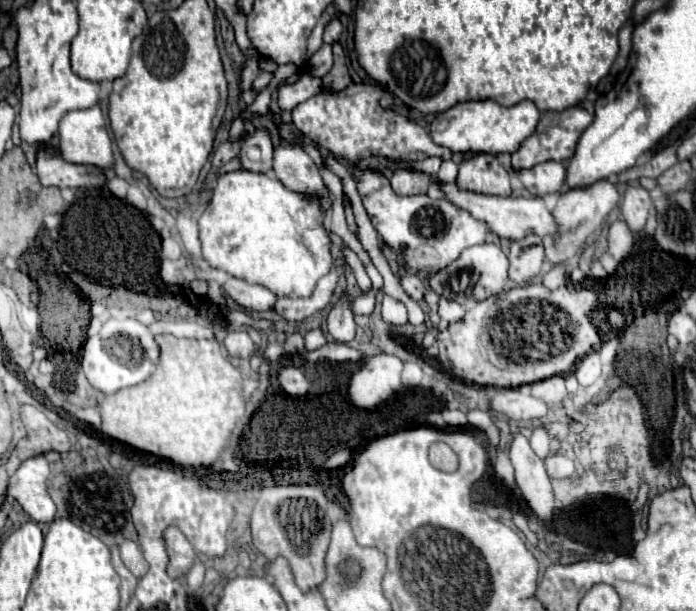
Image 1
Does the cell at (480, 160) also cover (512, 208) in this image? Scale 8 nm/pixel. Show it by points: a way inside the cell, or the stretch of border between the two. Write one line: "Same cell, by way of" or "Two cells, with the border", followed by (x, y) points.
Two cells, with the border (456, 181), (460, 189), (473, 191), (474, 193), (483, 193), (484, 195), (495, 195), (502, 197), (511, 197), (515, 194)

